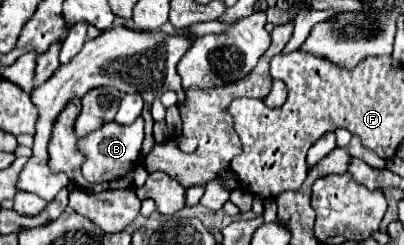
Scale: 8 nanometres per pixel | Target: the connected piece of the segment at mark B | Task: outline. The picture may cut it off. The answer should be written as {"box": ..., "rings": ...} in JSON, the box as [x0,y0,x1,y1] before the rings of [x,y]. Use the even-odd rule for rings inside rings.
{"box":[79,118,143,184],"rings":[[[143,118],[135,120],[135,124],[123,128],[121,124],[105,124],[99,128],[99,132],[91,132],[91,136],[85,136],[79,140],[79,148],[85,154],[85,164],[81,168],[83,178],[89,184],[101,184],[111,182],[119,176],[123,176],[127,170],[133,170],[139,160],[139,148],[143,142]]]}

